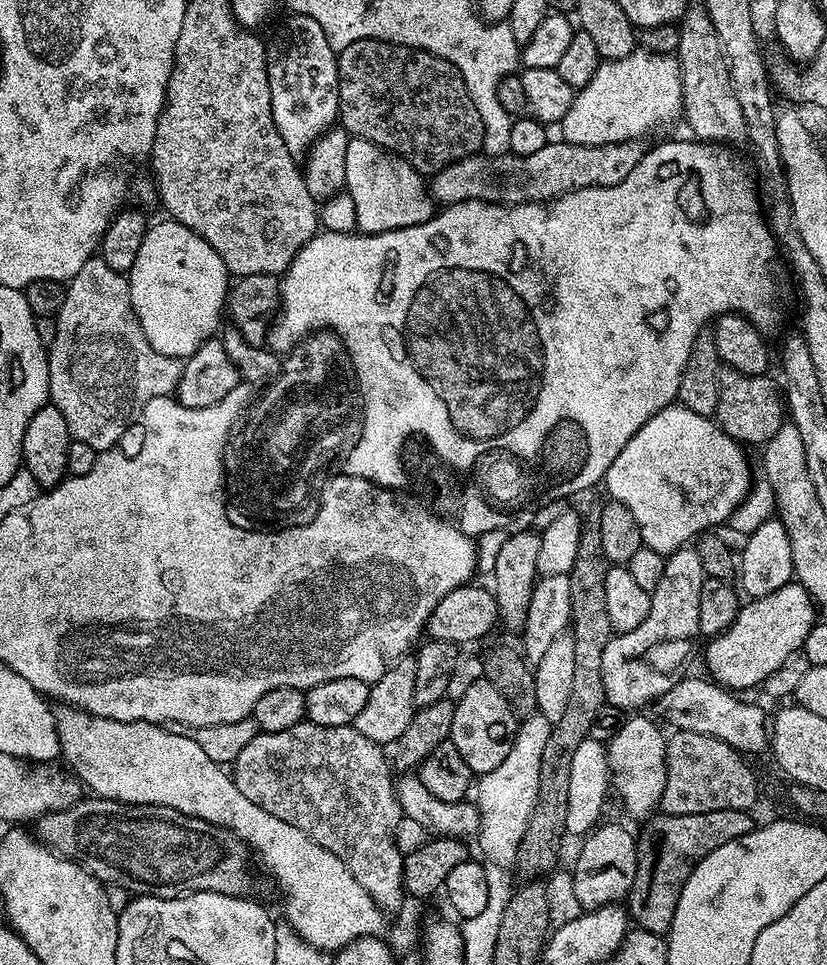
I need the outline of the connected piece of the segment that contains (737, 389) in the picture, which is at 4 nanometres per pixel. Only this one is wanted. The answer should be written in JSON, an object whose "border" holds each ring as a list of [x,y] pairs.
{"border":[[[721,367],[718,406],[714,417],[717,424],[731,440],[741,445],[763,446],[786,423],[786,396],[771,380],[771,375],[751,376],[733,368]]]}

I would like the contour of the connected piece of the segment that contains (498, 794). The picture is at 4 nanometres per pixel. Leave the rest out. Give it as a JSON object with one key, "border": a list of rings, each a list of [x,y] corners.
{"border":[[[539,714],[528,716],[525,720],[523,717],[516,742],[505,761],[494,770],[483,773],[475,783],[474,796],[476,792],[477,798],[474,803],[481,814],[476,842],[479,842],[485,856],[483,859],[487,863],[509,870],[516,865],[522,836],[537,805],[543,747],[546,746],[546,738],[550,738],[552,725],[552,722]]]}

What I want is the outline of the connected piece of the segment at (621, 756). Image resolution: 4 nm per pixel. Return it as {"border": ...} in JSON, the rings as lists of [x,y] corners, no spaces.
{"border":[[[644,714],[625,719],[624,725],[607,743],[608,769],[613,791],[616,792],[628,815],[647,819],[659,807],[662,790],[665,789],[667,748],[666,732],[659,723],[647,720]]]}

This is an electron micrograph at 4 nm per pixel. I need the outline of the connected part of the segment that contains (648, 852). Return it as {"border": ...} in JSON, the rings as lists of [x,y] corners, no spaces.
{"border":[[[748,810],[653,815],[644,824],[645,828],[638,832],[636,873],[632,889],[626,897],[626,911],[629,917],[647,932],[667,933],[669,926],[674,922],[674,910],[678,906],[682,886],[686,886],[694,866],[698,866],[698,862],[702,862],[702,858],[706,858],[710,850],[718,850],[718,846],[726,846],[726,842],[751,832],[754,827],[752,815]]]}

